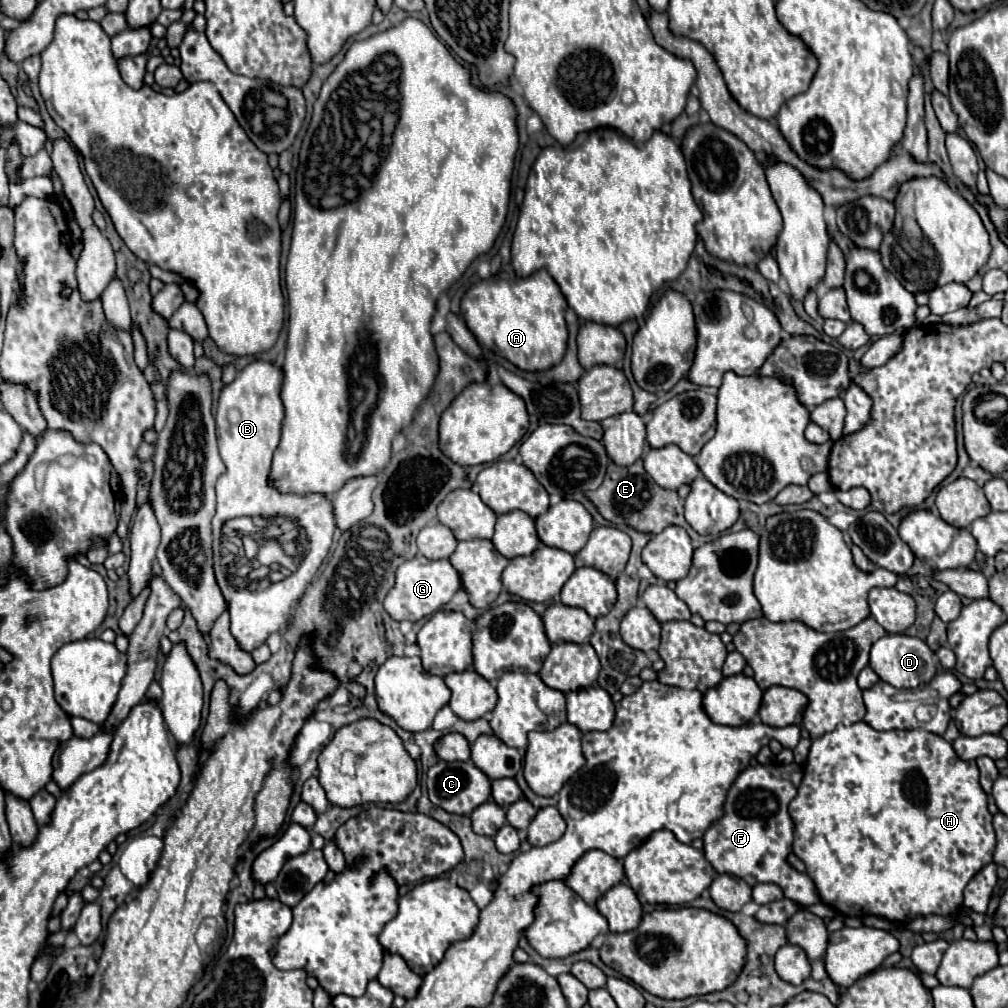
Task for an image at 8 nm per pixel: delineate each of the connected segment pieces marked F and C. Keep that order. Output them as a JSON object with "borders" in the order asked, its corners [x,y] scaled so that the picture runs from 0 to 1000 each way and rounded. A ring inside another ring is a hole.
{"borders":[[[[791,757],[777,759],[751,759],[739,763],[721,787],[719,809],[707,816],[701,826],[697,828],[699,834],[699,850],[709,860],[711,866],[721,866],[737,872],[741,878],[749,880],[749,876],[769,876],[779,884],[779,890],[793,896],[793,898],[809,898],[813,896],[813,888],[807,880],[807,874],[799,868],[789,864],[781,856],[781,848],[787,842],[787,814],[781,807],[781,797],[789,791],[789,783],[797,771],[797,763]],[[747,781],[765,781],[771,793],[773,803],[769,807],[759,809],[737,809],[737,795],[743,793]]],[[[467,753],[463,755],[436,755],[424,765],[424,785],[430,799],[441,803],[443,807],[453,809],[465,809],[471,801],[487,793],[487,773],[469,759]]]]}

